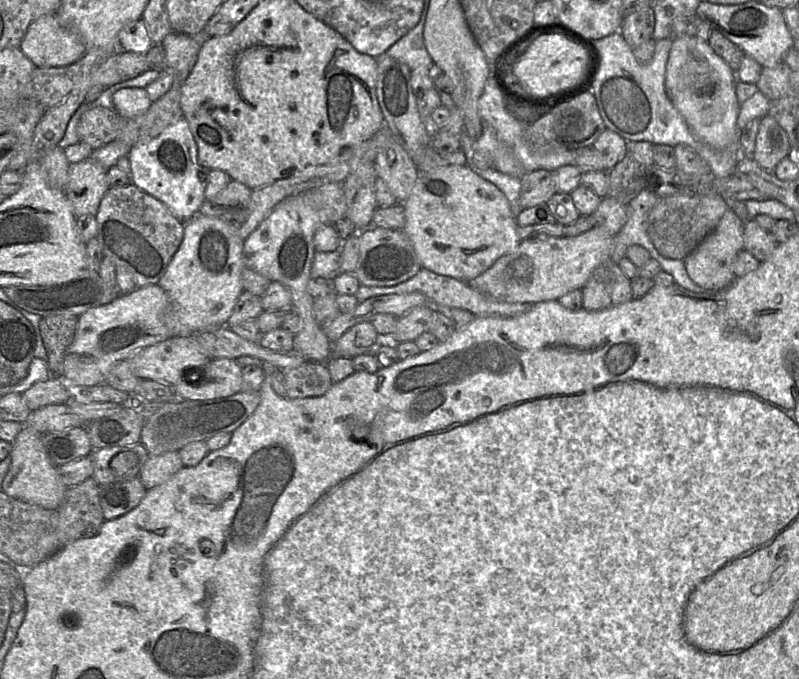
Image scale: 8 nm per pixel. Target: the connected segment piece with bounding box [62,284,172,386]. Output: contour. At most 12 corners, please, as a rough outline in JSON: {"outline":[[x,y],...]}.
{"outline":[[134,289],[78,316],[62,378],[104,383],[172,338],[167,294]]}

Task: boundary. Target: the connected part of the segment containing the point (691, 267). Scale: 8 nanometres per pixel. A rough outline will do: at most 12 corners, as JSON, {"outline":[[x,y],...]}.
{"outline":[[730,208],[683,260],[709,292],[736,279],[744,223]]}

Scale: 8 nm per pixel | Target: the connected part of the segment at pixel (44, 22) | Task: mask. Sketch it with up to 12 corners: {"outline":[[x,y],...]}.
{"outline":[[57,13],[32,22],[20,48],[36,67],[87,50]]}

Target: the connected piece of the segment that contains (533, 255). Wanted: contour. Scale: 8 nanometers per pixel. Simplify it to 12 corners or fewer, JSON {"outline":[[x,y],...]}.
{"outline":[[613,238],[523,240],[468,285],[507,303],[558,300],[610,259]]}

